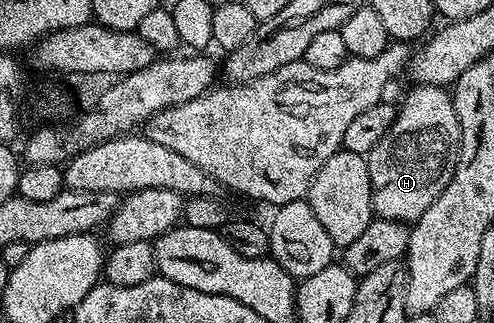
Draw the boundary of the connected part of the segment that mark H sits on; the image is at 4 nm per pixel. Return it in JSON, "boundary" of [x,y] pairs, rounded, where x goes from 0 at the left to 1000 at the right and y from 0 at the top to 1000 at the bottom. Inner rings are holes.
{"boundary":[[[840,266],[810,319],[798,381],[741,483],[757,663],[767,678],[836,693],[915,560],[935,446],[931,375],[909,279]]]}

